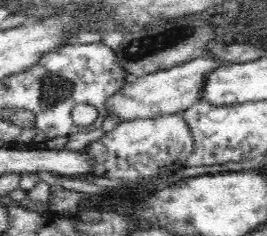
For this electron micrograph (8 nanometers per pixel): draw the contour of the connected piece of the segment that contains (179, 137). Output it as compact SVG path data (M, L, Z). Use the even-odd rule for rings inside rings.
M176 114L156 118L122 121L101 138L90 142L79 152L91 158L91 174L136 183L153 176L165 177L186 165L194 150L195 140L186 121Z

